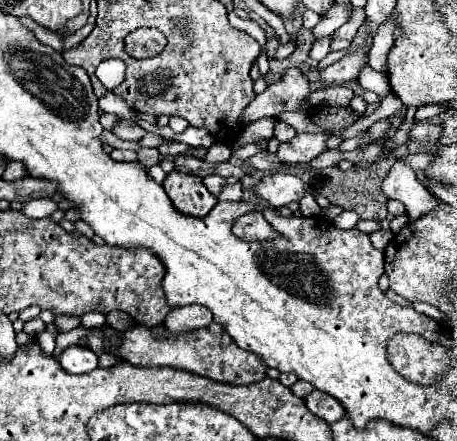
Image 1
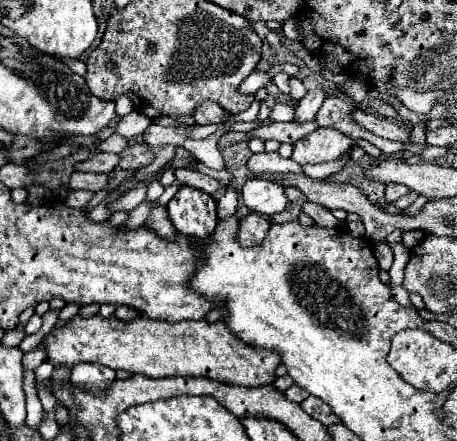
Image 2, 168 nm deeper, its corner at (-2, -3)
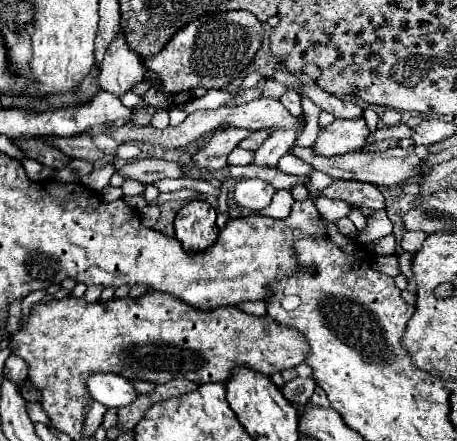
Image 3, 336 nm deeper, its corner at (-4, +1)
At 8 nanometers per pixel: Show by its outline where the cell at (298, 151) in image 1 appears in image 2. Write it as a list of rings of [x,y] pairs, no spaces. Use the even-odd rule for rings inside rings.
[[[320,127],[294,145],[292,159],[298,165],[328,163],[328,161],[342,157],[346,151],[352,149],[352,145],[354,145],[352,137],[346,137],[344,133],[340,133],[336,129],[322,129]]]

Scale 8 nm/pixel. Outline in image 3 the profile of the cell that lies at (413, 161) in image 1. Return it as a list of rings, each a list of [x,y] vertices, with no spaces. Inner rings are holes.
[[[236,147],[228,157],[230,165],[248,165],[252,161],[254,161],[254,153],[246,151],[246,149],[240,149],[240,147]]]

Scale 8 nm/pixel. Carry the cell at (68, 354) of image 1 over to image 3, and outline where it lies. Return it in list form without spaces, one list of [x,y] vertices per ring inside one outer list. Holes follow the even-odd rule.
[[[92,373],[86,379],[86,389],[94,401],[106,407],[124,407],[132,403],[132,399],[136,399],[136,391],[130,385],[130,381],[114,373]]]

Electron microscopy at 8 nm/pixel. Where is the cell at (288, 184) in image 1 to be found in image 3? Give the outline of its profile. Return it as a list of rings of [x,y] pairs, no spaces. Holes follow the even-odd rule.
[[[242,179],[236,183],[232,197],[242,207],[248,207],[252,211],[260,211],[270,205],[274,193],[276,193],[276,189],[262,179]]]

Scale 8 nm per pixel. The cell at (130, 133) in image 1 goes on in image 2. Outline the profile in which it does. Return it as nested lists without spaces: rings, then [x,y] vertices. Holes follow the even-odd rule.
[[[152,123],[148,127],[148,145],[152,147],[160,147],[160,145],[174,145],[180,147],[186,139],[190,137],[190,133],[184,127],[162,127],[158,123]]]

